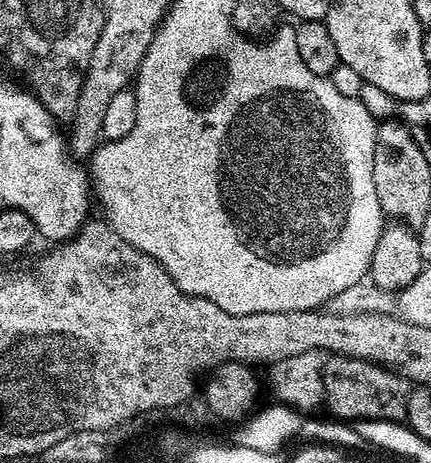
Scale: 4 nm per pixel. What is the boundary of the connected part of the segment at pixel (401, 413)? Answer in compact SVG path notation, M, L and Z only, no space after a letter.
M328 355L323 362L323 404L332 412L332 417L338 418L343 422L356 422L358 420L393 420L406 421L407 418L407 397L409 395L408 385L403 385L403 380L398 371L392 370L381 364L374 364L371 360L362 360L361 358L353 358L352 356Z

